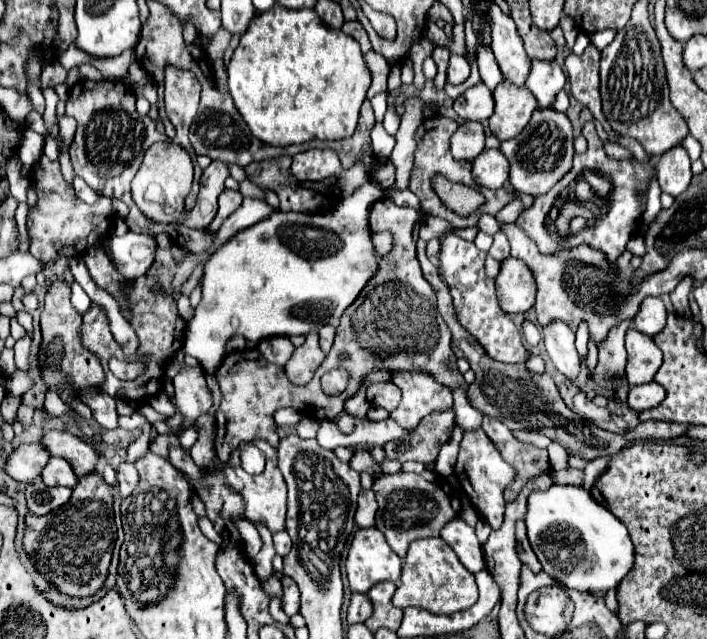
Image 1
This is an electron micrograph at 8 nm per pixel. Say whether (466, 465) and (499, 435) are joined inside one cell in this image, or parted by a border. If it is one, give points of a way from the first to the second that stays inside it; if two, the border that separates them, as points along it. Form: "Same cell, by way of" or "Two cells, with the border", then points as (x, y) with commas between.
Two cells, with the border (481, 428), (486, 432), (490, 441), (494, 443), (494, 447), (500, 452), (500, 455), (517, 471), (515, 481), (504, 491), (504, 497), (507, 502)

